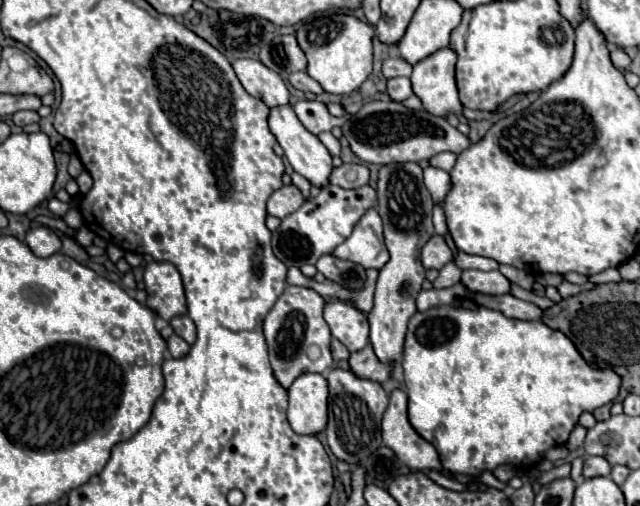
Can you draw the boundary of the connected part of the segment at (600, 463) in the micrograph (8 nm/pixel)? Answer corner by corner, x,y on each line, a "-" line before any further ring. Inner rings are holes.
586,457
584,459
584,477
608,477
610,475
610,463
604,457

